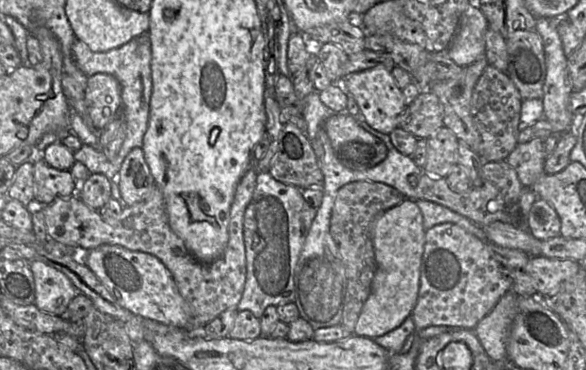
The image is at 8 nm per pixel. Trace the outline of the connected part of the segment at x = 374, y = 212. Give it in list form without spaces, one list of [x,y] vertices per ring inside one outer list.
[[[355,181],[342,186],[336,195],[330,219],[330,234],[338,248],[346,274],[346,295],[340,325],[354,333],[376,272],[372,224],[386,210],[400,204],[404,196],[395,188],[372,181]]]

